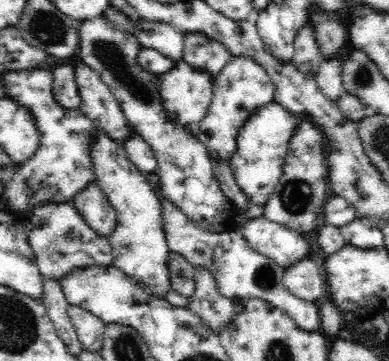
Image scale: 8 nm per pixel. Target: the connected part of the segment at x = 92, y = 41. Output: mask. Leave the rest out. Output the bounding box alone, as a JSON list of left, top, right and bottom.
[75,16,237,233]

